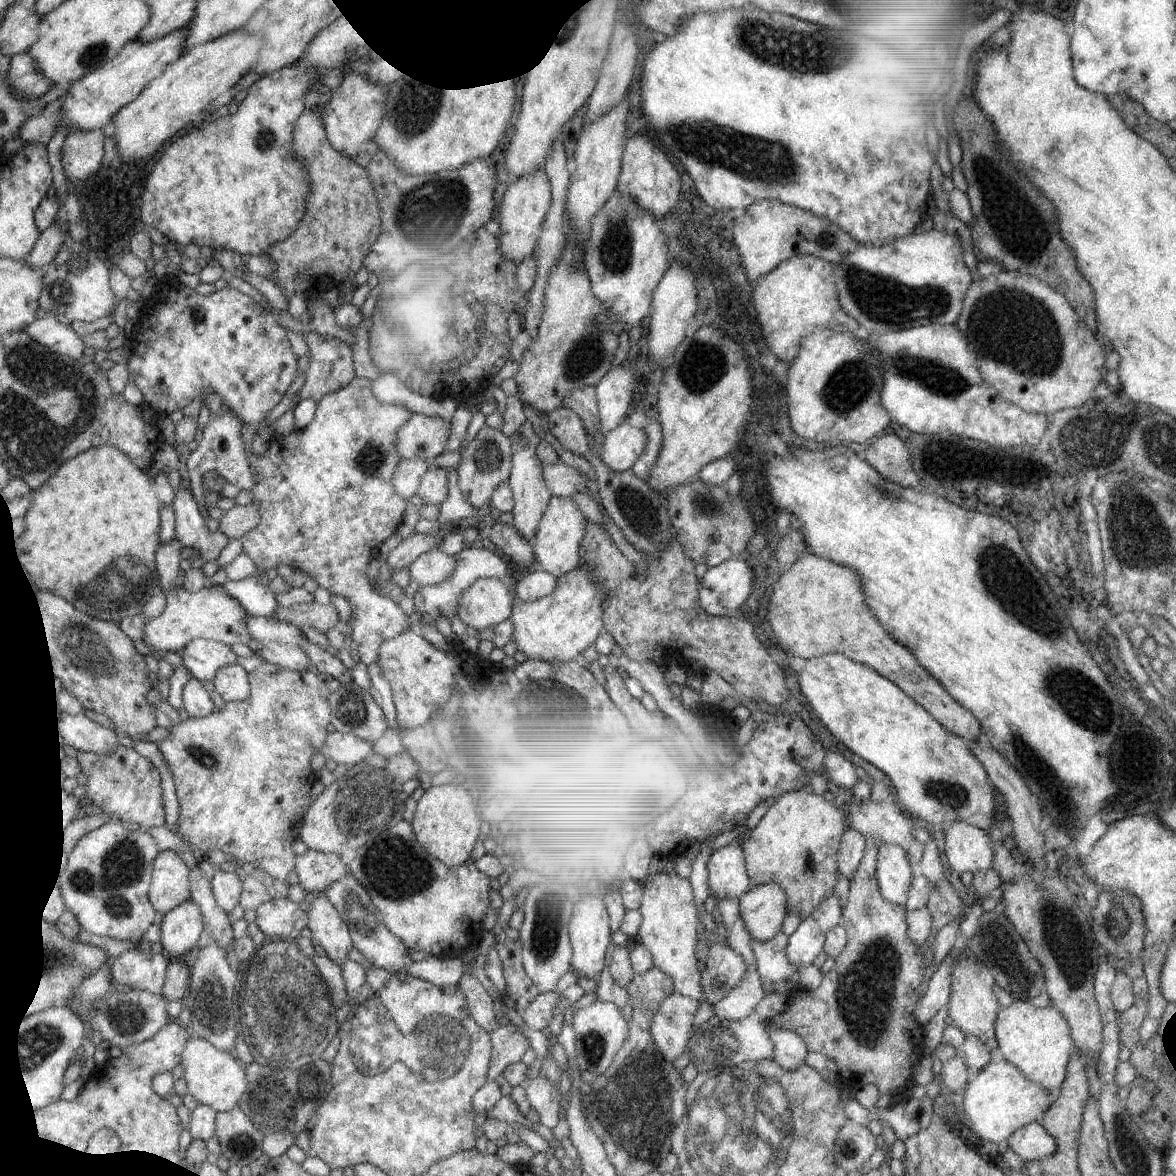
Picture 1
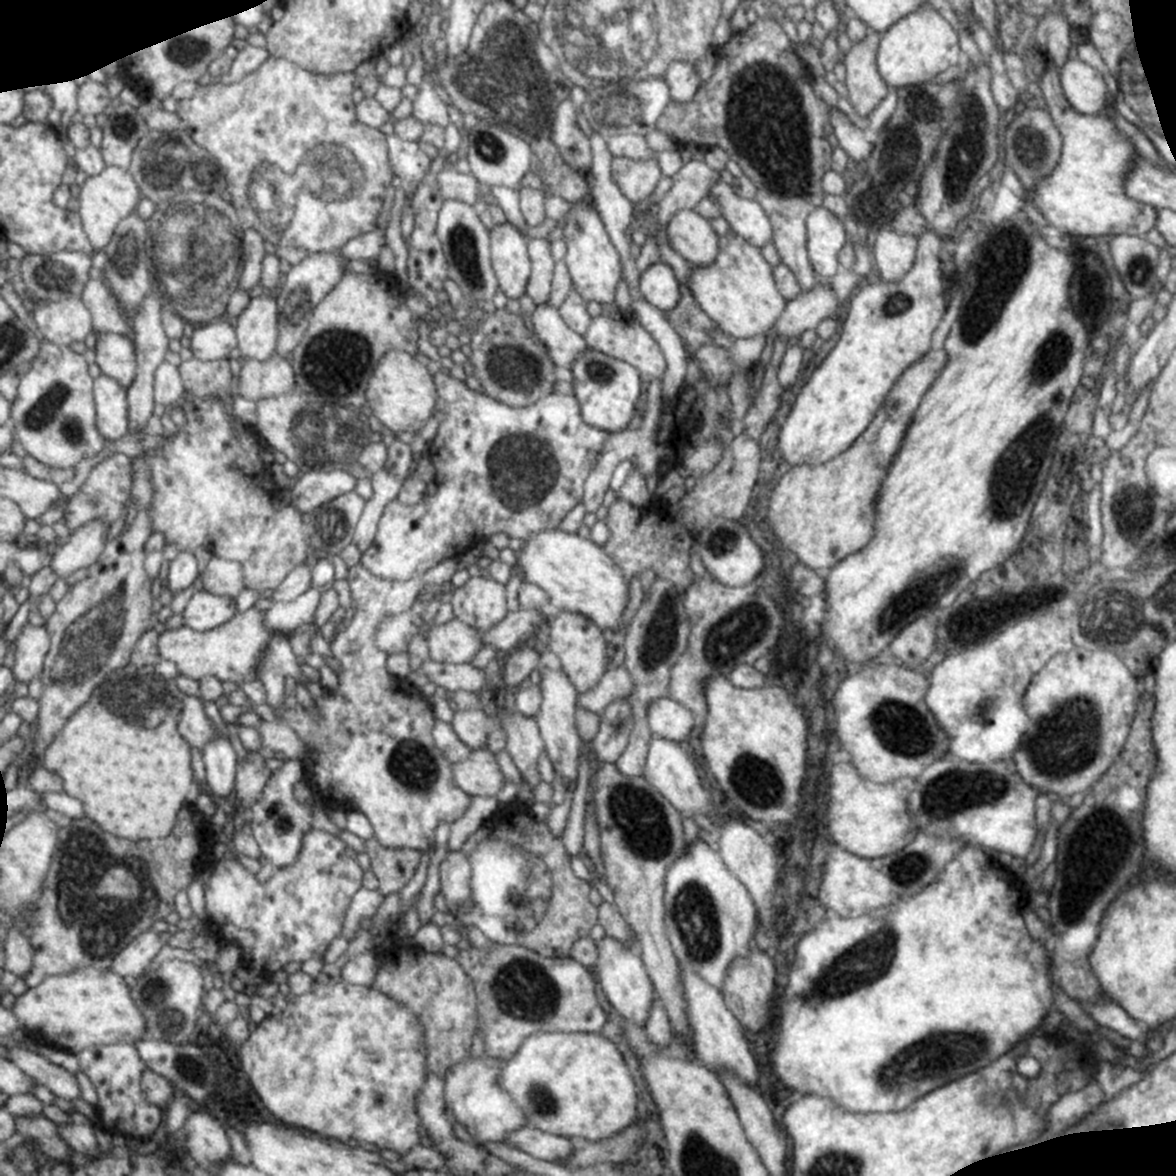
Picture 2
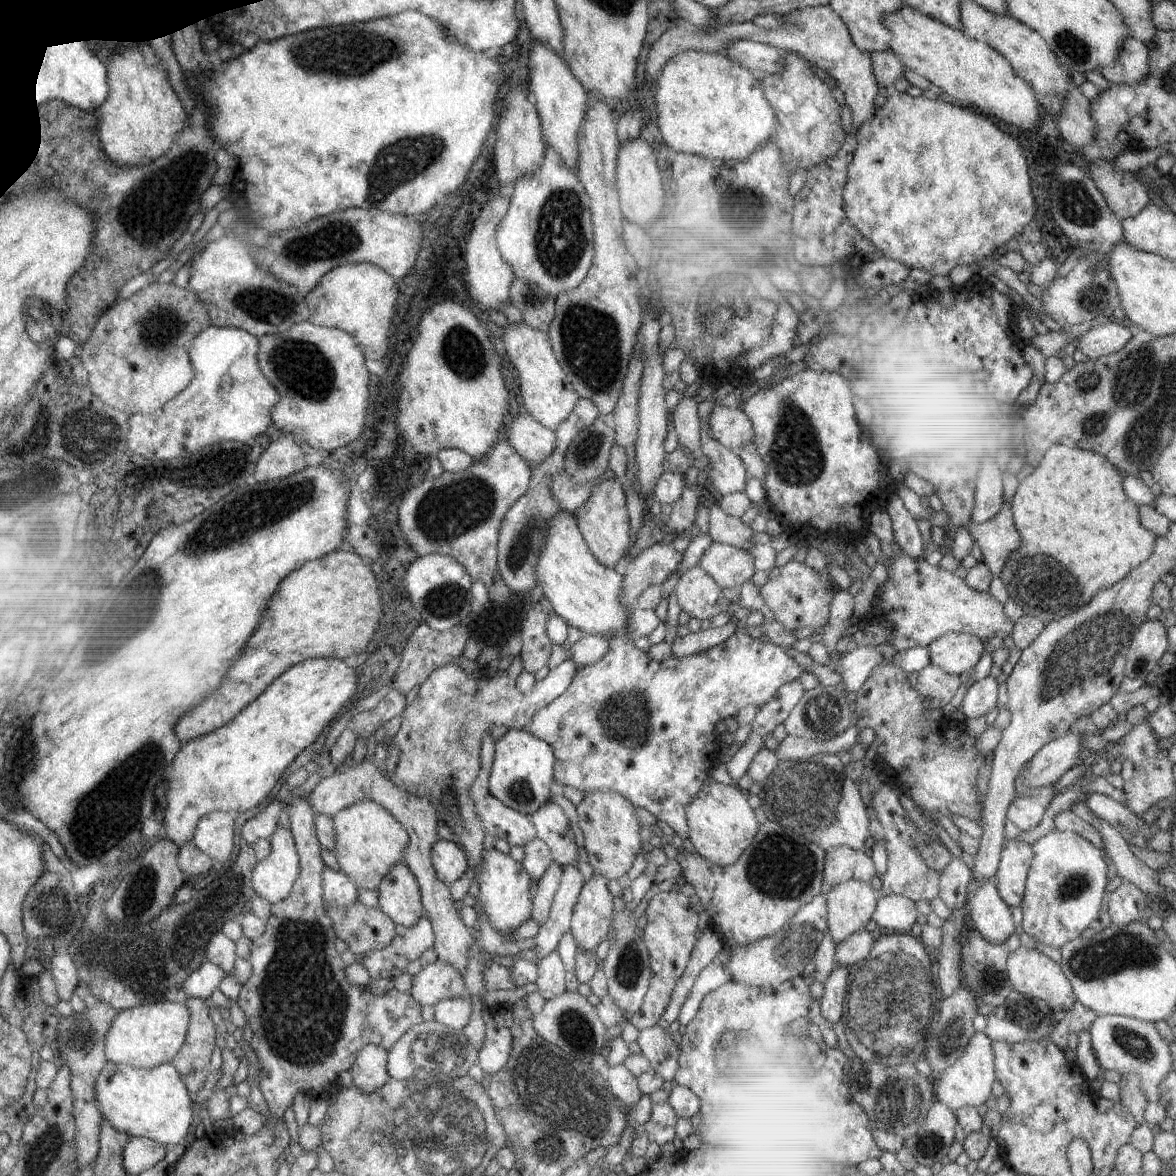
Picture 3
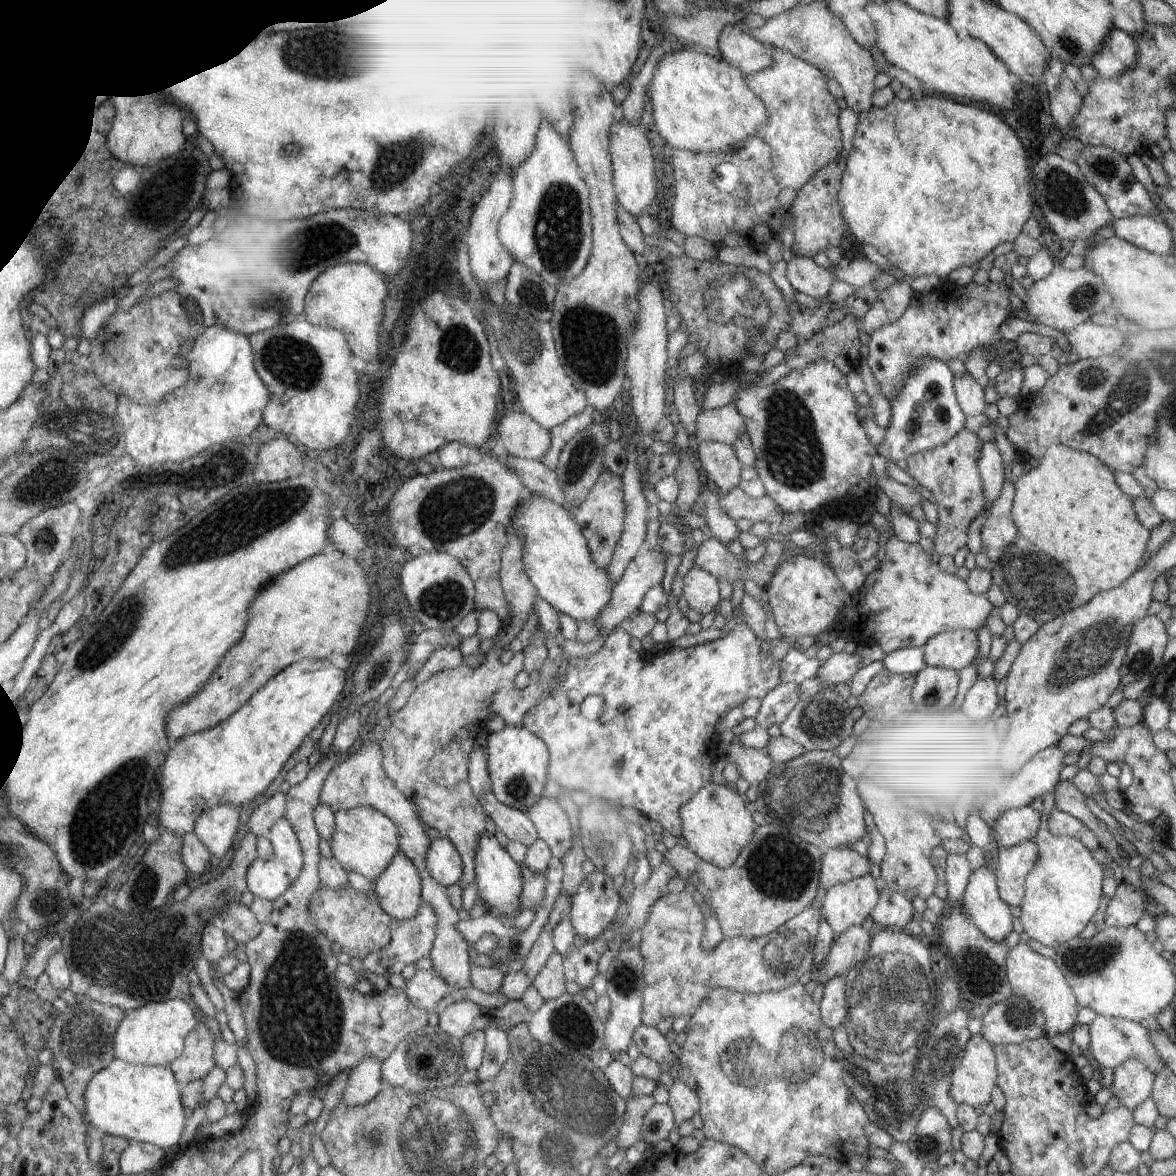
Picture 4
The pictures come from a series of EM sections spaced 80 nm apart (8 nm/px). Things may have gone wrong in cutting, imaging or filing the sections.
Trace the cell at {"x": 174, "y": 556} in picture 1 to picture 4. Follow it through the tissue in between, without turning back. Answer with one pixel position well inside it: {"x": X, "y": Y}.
{"x": 998, "y": 533}

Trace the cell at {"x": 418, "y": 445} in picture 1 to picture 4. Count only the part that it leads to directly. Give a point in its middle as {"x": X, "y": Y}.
{"x": 725, "y": 424}

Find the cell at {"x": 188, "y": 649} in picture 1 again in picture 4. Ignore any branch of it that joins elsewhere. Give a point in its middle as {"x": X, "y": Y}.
{"x": 953, "y": 650}

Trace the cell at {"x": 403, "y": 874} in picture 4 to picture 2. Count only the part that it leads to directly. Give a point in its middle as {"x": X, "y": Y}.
{"x": 690, "y": 237}

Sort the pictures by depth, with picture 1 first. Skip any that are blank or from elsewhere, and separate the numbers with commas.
1, 2, 3, 4

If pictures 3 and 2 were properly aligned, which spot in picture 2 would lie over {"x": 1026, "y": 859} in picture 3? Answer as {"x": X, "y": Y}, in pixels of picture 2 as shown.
{"x": 99, "y": 427}

